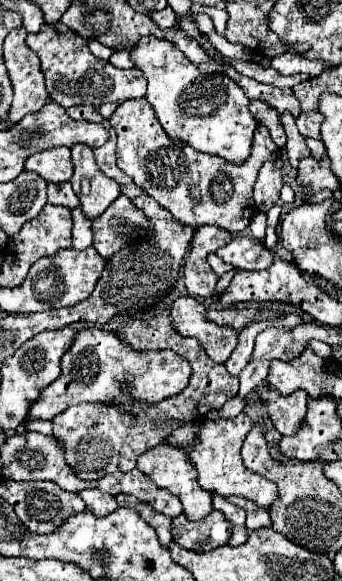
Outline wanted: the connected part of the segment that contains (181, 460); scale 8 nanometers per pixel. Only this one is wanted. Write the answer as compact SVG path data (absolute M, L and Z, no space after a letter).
M161 443L161 445L149 449L147 453L143 453L139 457L137 469L141 473L145 473L147 477L151 477L151 481L155 485L159 485L161 489L167 489L169 493L173 493L175 497L179 497L179 501L183 503L183 513L187 515L187 519L197 521L203 515L211 513L211 509L213 509L213 505L211 505L211 491L203 489L197 483L197 469L195 469L195 465L191 463L191 459L187 457L185 451L179 451L175 447L169 447L165 443Z

